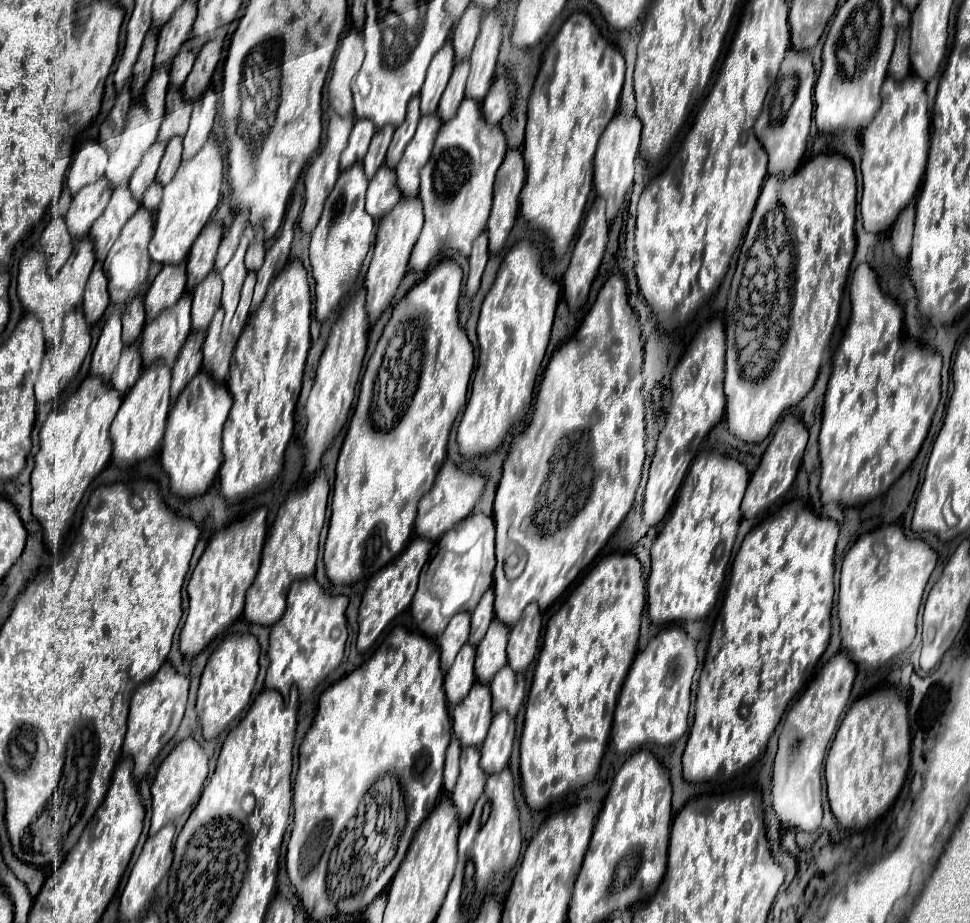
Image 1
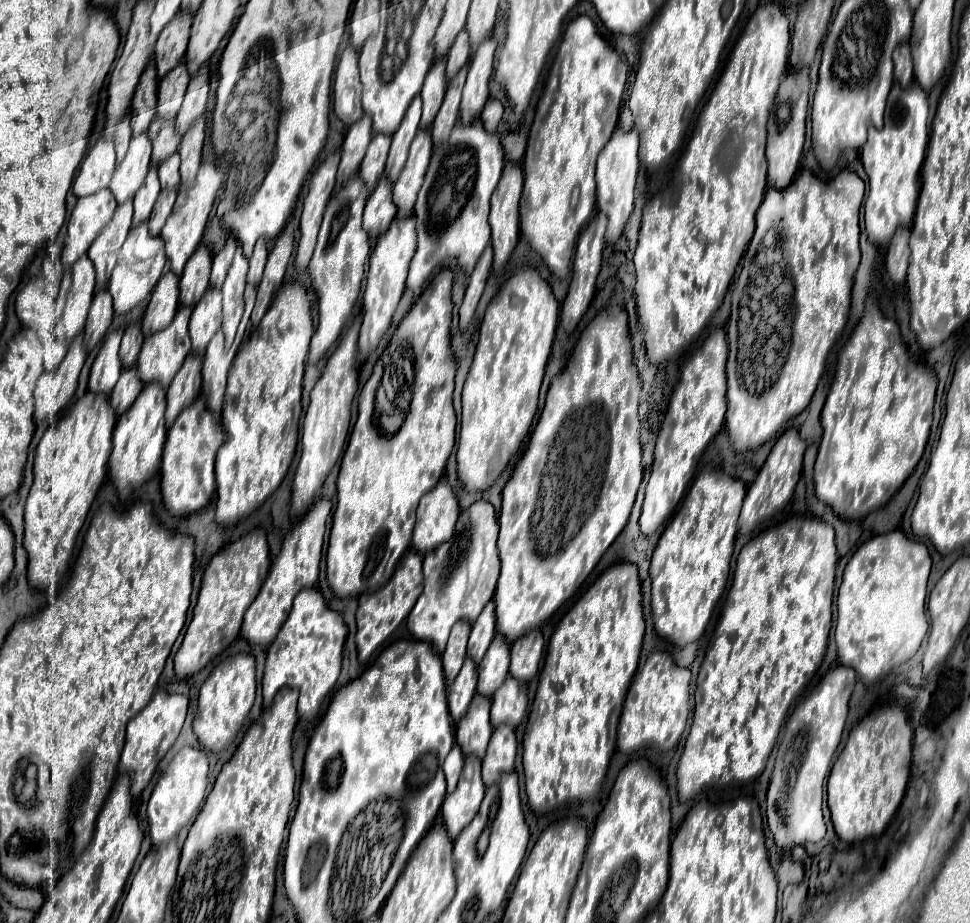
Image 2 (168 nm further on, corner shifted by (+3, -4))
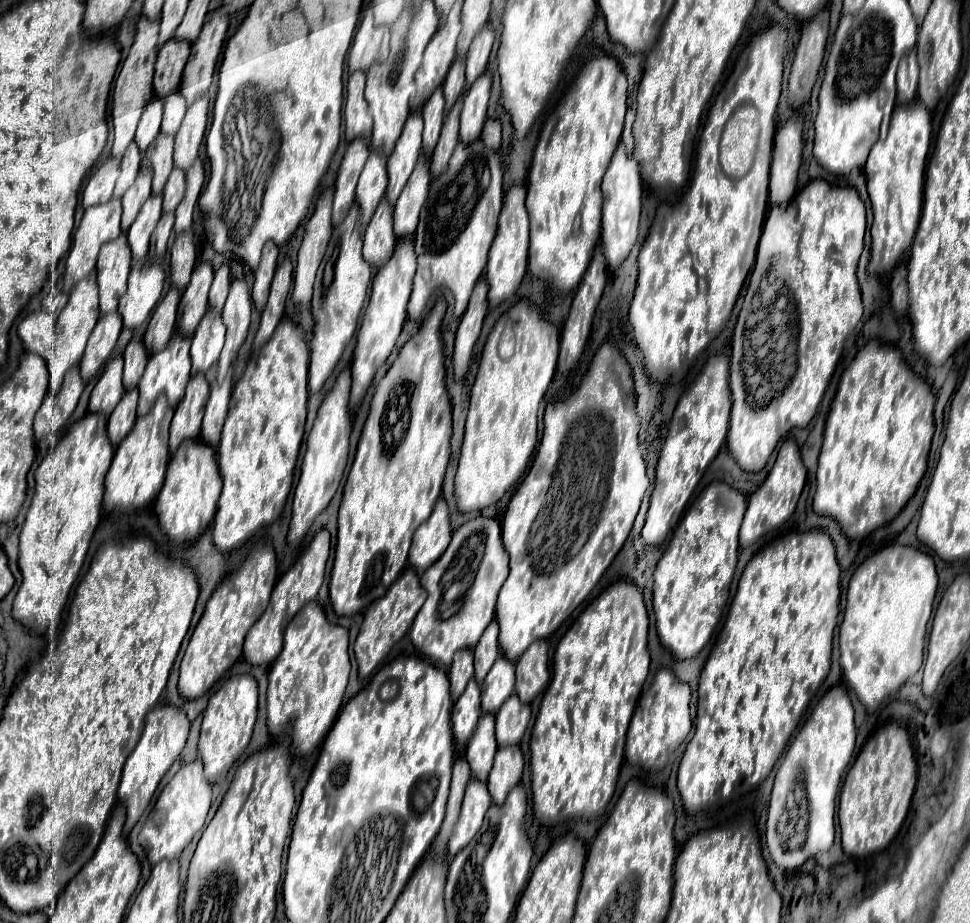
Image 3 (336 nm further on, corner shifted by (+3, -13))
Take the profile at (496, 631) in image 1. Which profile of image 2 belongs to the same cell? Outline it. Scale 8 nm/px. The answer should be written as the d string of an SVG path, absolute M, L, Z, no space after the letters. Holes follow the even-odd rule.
M497 632L485 658L479 662L479 684L477 692L481 696L493 696L493 692L503 684L509 670L509 644Z

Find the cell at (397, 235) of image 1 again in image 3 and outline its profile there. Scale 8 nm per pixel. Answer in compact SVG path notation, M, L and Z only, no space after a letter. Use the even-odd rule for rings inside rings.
M399 239L393 257L389 259L387 265L383 265L379 269L379 275L375 275L375 279L373 279L373 293L371 293L369 305L365 309L365 315L363 315L363 321L361 321L361 327L357 333L359 347L355 345L353 363L351 363L353 387L351 387L351 403L349 405L353 411L361 405L367 389L373 383L377 369L387 361L387 357L391 355L391 351L393 351L393 347L401 335L403 323L407 319L407 303L411 297L415 269L417 269L417 255L413 251L413 241L411 239Z

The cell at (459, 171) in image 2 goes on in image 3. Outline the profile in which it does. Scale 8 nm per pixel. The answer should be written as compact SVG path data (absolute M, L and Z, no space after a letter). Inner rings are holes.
M477 139L471 145L459 143L457 151L453 153L453 159L449 161L447 171L441 177L433 179L433 183L431 183L429 199L421 211L421 221L419 221L419 227L415 233L415 253L417 253L419 267L417 267L417 275L415 275L415 283L413 283L411 301L407 307L411 321L421 321L423 311L425 311L433 291L441 285L451 289L455 295L453 315L455 317L463 315L463 311L469 303L471 291L473 291L481 271L487 265L487 253L489 253L489 247L491 247L495 231L497 231L497 217L501 211L501 203L503 203L503 169L501 169L499 157L491 149L487 149L481 143L481 139Z

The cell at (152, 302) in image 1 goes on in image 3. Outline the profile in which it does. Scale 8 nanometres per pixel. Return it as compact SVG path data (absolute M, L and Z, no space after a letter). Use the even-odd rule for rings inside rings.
M169 289L165 299L157 305L147 331L145 331L145 347L153 355L157 351L163 351L169 343L169 339L175 333L175 317L177 317L177 305L179 305L181 293L177 289Z

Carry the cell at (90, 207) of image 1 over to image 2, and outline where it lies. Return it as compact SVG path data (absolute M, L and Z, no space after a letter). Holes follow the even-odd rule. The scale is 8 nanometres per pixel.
M99 190L77 200L67 224L67 240L63 248L65 268L73 266L73 262L89 250L99 230L111 220L115 206L117 202L109 190Z

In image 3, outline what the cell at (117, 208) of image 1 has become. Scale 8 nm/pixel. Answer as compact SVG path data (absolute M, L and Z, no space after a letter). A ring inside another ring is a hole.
M125 233L119 239L107 243L97 261L97 285L99 285L99 315L117 311L119 297L127 291L127 277L131 269L131 251L127 247Z

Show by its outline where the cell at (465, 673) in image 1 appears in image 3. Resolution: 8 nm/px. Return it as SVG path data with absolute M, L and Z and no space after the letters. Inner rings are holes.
M471 679L451 713L453 737L459 747L465 747L465 743L471 739L479 717L481 717L481 687L475 679Z

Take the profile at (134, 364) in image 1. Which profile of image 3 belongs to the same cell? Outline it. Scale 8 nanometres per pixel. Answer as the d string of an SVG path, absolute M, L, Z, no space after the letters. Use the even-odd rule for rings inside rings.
M137 389L125 391L119 405L115 407L115 411L109 417L107 423L107 431L109 431L109 439L111 443L117 447L121 443L121 439L125 439L125 435L133 429L133 423L137 419Z

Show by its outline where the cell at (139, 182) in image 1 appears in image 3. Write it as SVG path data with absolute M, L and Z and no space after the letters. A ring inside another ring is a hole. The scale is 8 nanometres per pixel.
M151 195L145 201L145 205L141 207L135 223L131 225L131 229L127 233L133 263L143 261L147 257L147 253L149 253L151 233L153 233L157 221L159 221L159 217L161 217L161 201L163 201L161 195Z

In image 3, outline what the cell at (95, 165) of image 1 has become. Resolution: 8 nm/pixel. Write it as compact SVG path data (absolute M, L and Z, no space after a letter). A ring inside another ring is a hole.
M109 159L101 167L97 167L91 173L91 177L83 189L83 195L81 195L83 207L91 207L97 203L109 201L113 195L117 177L119 177L119 161L115 161L115 159Z

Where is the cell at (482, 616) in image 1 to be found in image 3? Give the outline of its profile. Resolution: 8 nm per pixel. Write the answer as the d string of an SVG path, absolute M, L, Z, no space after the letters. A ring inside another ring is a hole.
M491 621L491 625L485 629L479 645L475 647L475 679L477 679L477 683L483 683L485 675L489 673L495 659L499 657L497 635L499 635L499 625L497 625L497 621Z

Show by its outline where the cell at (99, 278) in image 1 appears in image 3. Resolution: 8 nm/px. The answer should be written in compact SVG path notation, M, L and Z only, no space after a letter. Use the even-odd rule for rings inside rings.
M109 313L97 321L97 325L89 337L87 349L83 353L83 359L79 363L81 377L85 379L85 383L89 383L107 363L111 351L115 349L121 327L123 327L123 323L121 323L119 313Z

